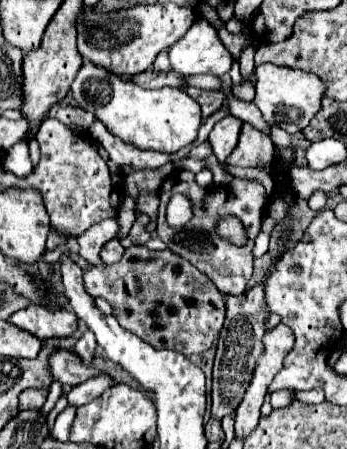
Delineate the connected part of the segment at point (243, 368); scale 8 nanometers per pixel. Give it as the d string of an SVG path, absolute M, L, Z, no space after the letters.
M257 284L255 288L243 292L241 296L225 296L227 298L227 318L223 324L223 330L219 334L217 344L217 356L213 364L213 406L211 416L221 420L223 416L235 412L239 402L243 400L243 394L247 392L247 386L253 378L253 368L257 362L257 356L263 352L263 322L269 316L265 308L265 292L263 284Z

